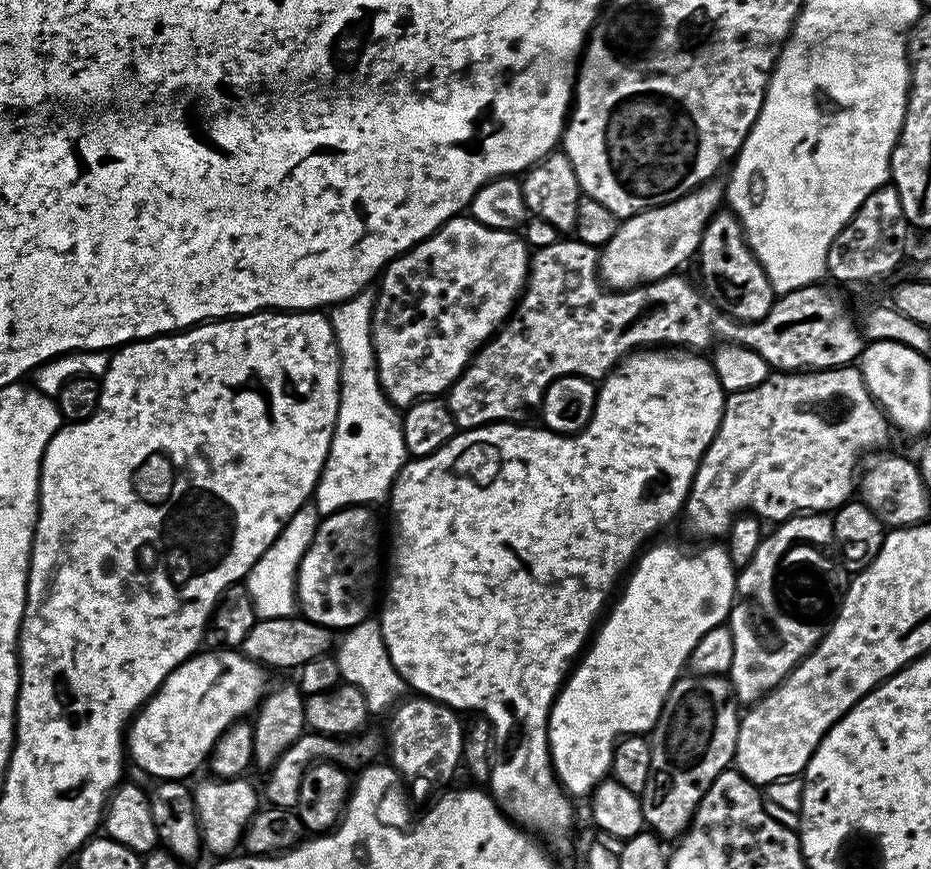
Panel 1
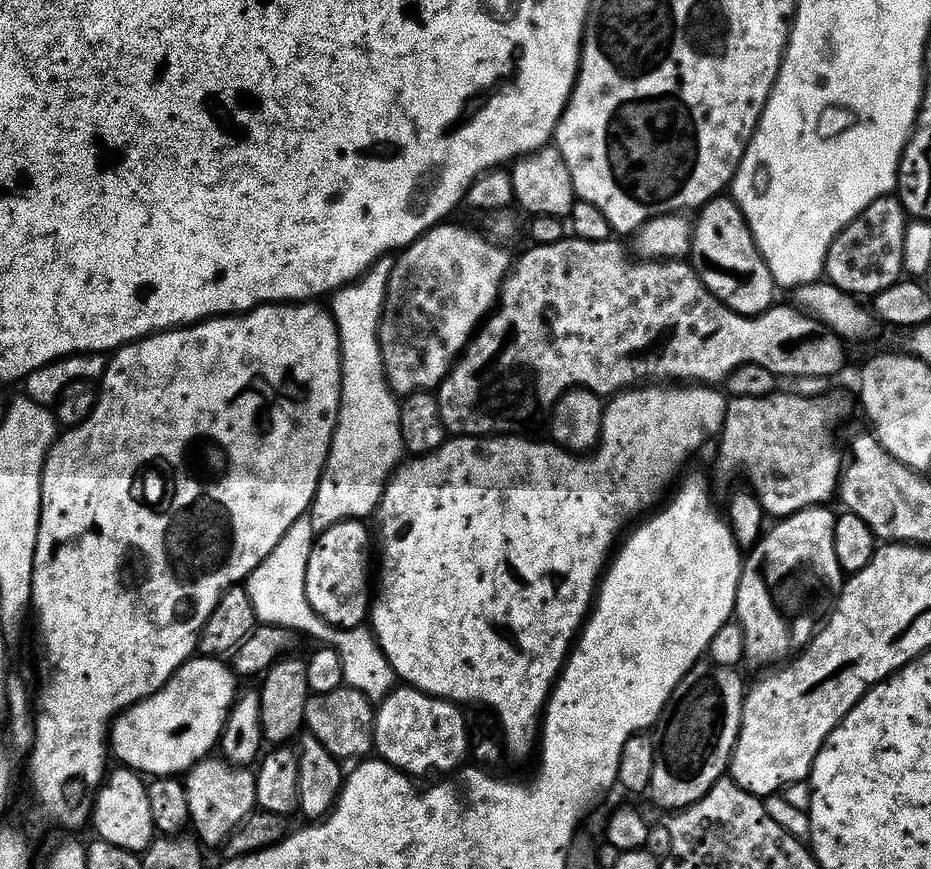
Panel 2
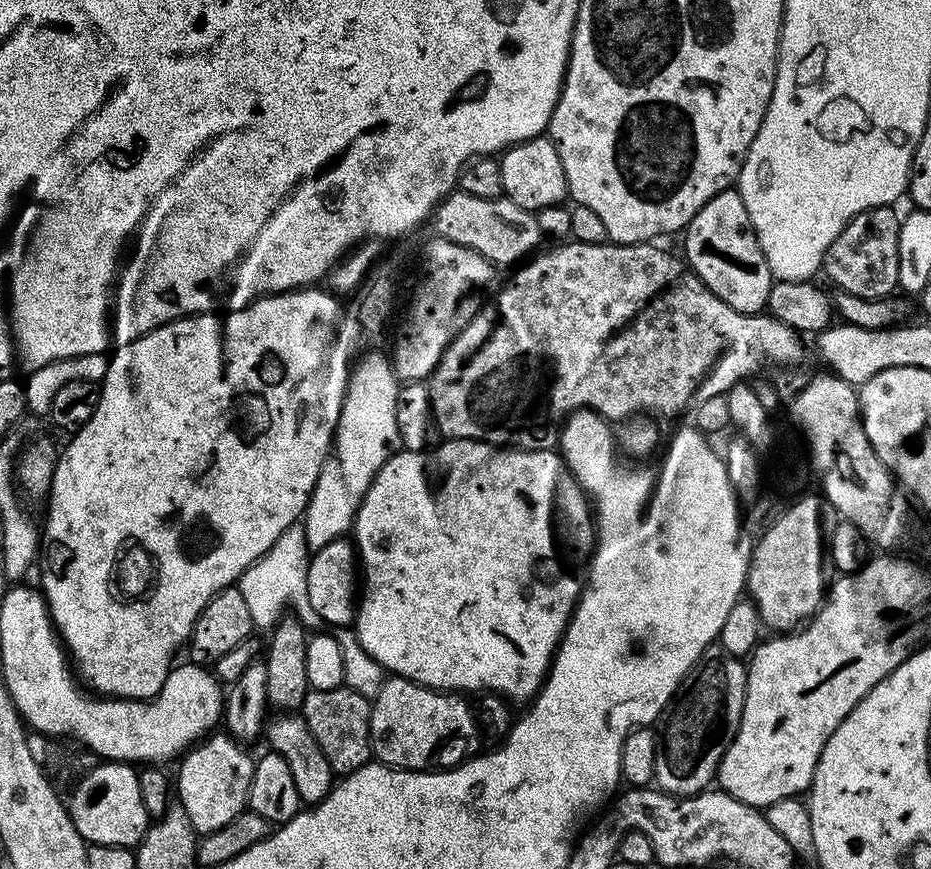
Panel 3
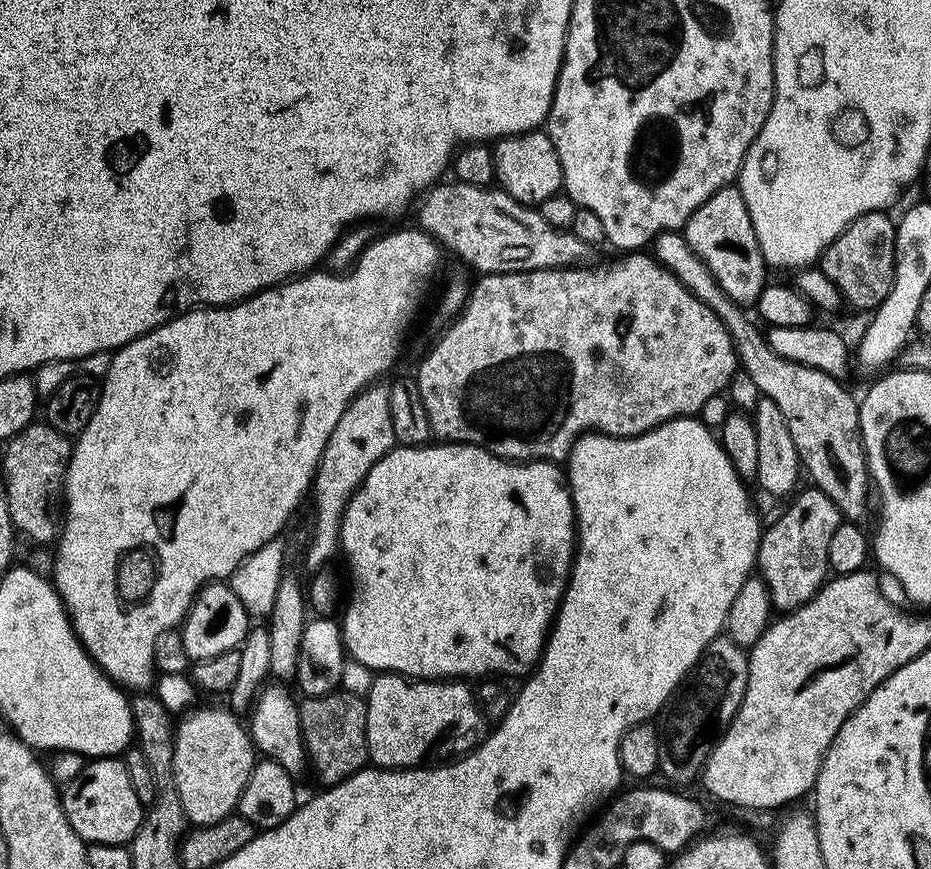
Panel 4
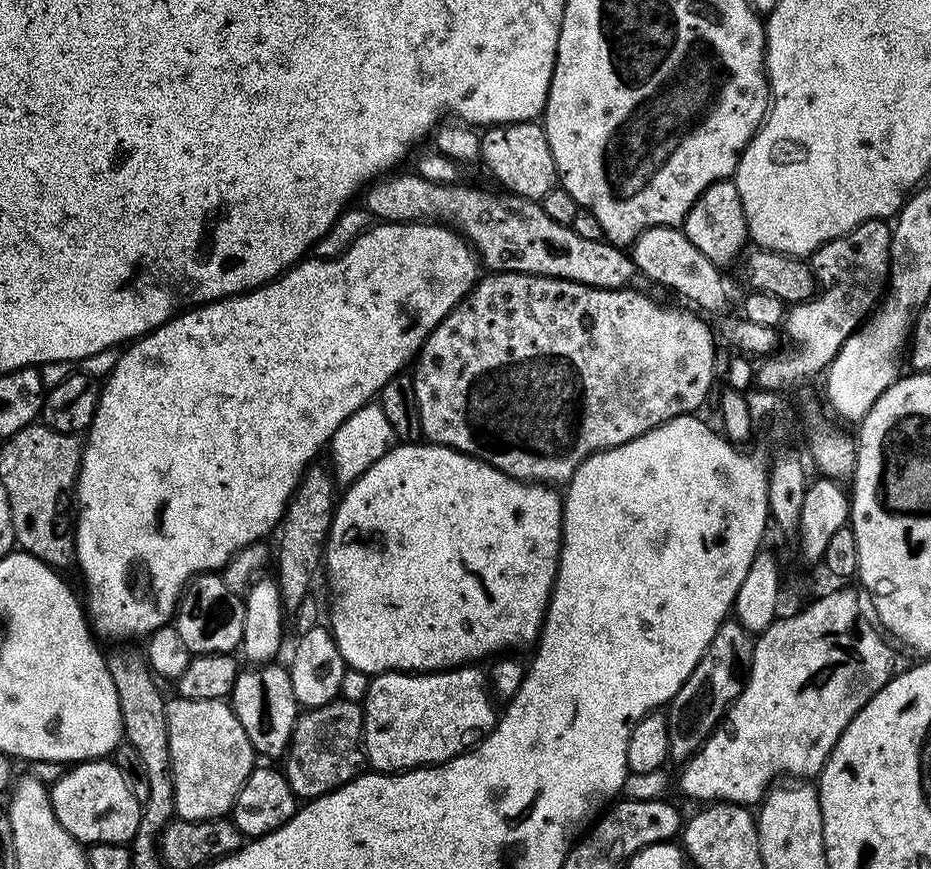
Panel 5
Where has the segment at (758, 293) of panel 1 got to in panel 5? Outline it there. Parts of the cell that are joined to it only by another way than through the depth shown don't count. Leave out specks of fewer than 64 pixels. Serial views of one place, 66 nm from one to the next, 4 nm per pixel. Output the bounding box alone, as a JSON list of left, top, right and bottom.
[682,179,750,269]

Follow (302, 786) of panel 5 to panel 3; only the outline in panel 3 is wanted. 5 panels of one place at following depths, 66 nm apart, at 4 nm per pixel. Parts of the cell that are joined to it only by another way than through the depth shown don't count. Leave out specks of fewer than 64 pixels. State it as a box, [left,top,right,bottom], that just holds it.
[300,686,371,776]

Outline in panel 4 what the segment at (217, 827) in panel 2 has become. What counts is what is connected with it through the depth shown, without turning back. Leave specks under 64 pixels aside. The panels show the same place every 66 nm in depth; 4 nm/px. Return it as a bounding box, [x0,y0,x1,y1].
[174,707,258,826]

